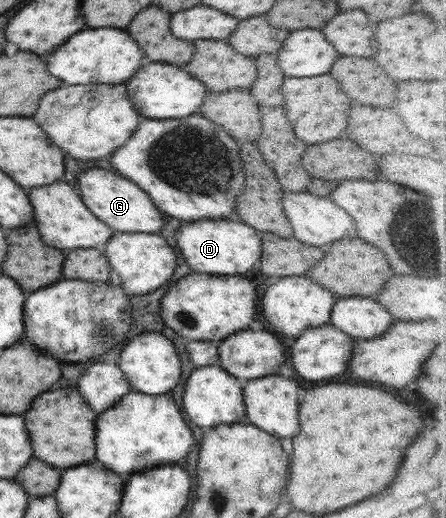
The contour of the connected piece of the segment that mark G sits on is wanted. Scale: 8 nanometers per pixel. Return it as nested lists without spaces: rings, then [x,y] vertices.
[[[87,169],[81,171],[75,179],[75,189],[79,193],[81,203],[91,211],[91,213],[102,221],[113,232],[145,232],[159,233],[163,225],[163,219],[159,210],[153,202],[146,196],[146,193],[133,185],[131,181],[125,181],[122,175],[115,170],[105,171],[105,169]]]

